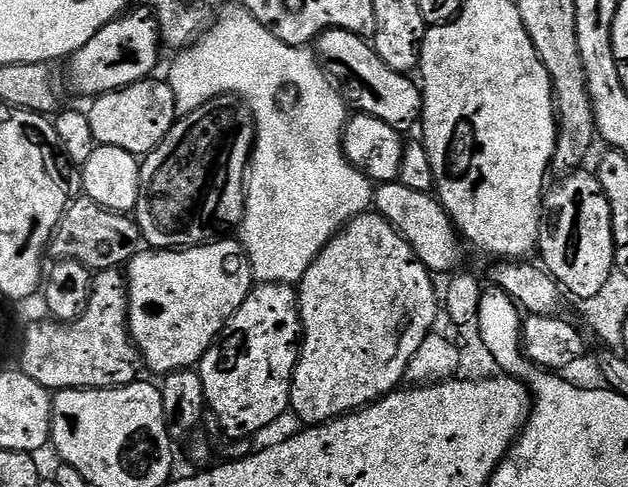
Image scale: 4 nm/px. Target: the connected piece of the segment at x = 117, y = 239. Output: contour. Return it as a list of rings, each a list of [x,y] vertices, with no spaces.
[[[79,197],[62,214],[62,220],[59,221],[50,239],[48,251],[51,256],[55,255],[53,257],[55,260],[71,259],[97,273],[113,271],[129,264],[143,243],[142,230],[129,214],[109,211],[96,205],[96,201]]]

